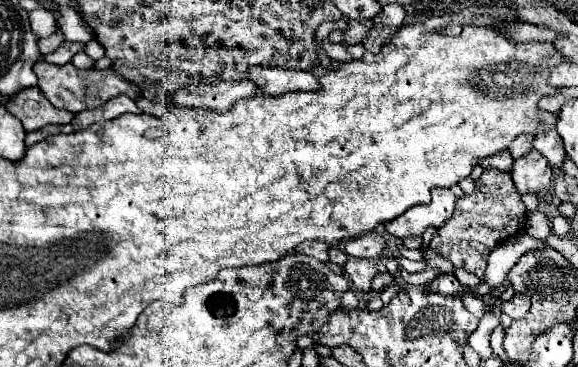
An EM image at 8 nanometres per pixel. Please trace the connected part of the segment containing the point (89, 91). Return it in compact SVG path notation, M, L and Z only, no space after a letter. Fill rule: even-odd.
M40 60L38 64L34 64L34 74L38 76L38 88L46 94L48 102L54 108L60 110L70 110L70 112L82 112L82 110L92 110L98 108L102 104L106 104L110 98L116 96L128 96L132 100L136 100L138 94L138 86L132 84L130 80L118 76L118 72L114 72L114 68L108 70L78 70L74 68L74 64L64 64L64 66L56 66L56 64L48 64L44 60Z

